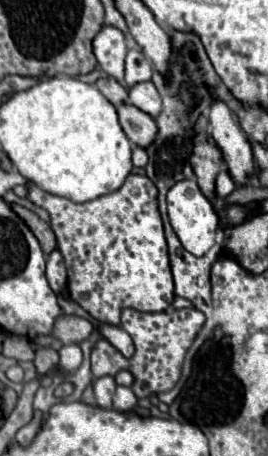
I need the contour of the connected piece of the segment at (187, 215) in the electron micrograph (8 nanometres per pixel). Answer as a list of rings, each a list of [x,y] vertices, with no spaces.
[[[196,180],[176,182],[168,190],[168,216],[170,216],[170,224],[172,224],[178,240],[190,254],[204,256],[216,244],[216,234],[220,230],[220,218],[212,206],[212,202],[202,194]]]

